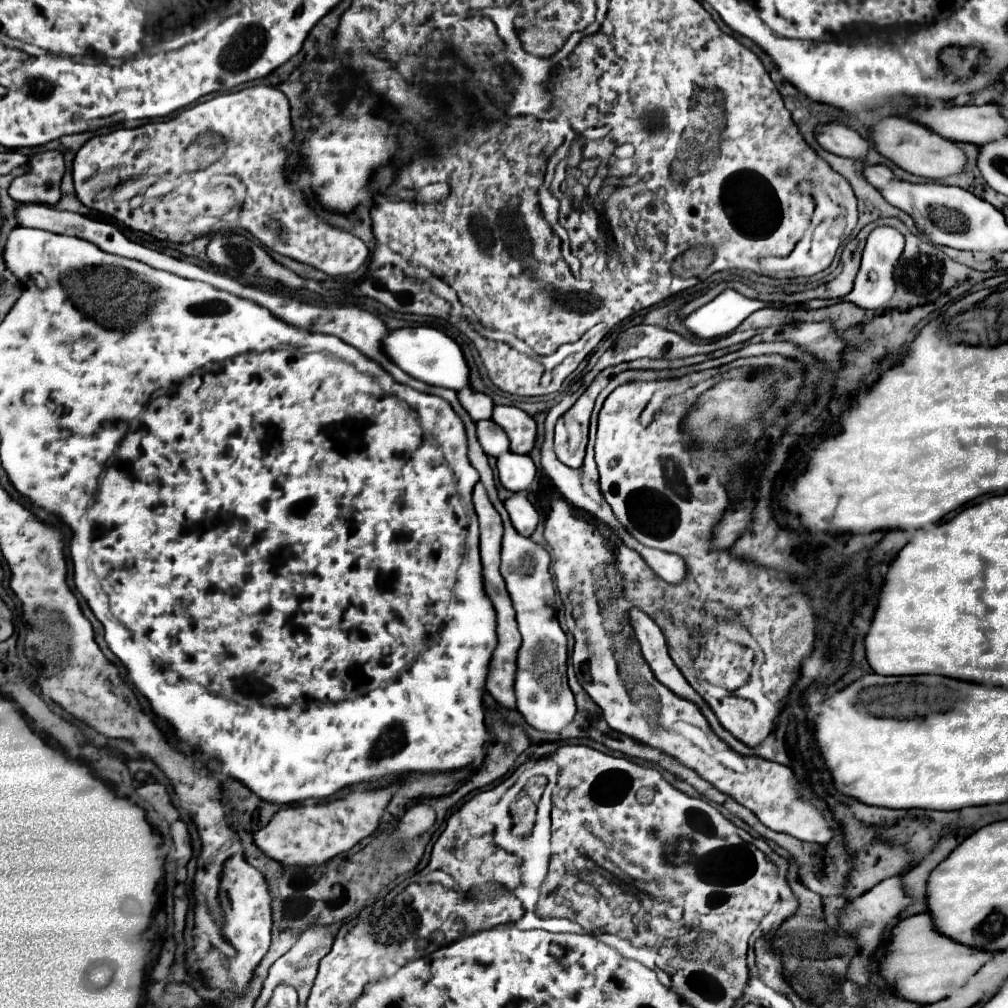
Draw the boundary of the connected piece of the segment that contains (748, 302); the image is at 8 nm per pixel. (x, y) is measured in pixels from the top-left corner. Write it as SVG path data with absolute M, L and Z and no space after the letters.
M724 289L714 301L688 315L684 325L700 339L714 339L732 333L748 315L766 305L766 301L748 299L736 289Z

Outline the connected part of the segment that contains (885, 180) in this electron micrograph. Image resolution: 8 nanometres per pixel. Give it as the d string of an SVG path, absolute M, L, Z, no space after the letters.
M872 165L864 169L864 177L876 187L876 189L884 189L884 185L898 181L896 175L892 173L892 169L888 165Z

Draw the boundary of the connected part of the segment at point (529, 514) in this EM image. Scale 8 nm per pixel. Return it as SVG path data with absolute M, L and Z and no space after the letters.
M514 493L506 503L506 511L510 513L512 525L518 529L520 535L530 537L538 525L538 511L534 509L534 505L526 499L524 493Z

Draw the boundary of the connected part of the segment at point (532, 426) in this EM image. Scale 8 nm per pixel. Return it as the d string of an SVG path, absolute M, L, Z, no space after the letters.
M494 407L492 415L494 423L498 423L506 435L510 437L510 451L528 455L536 443L536 421L518 407Z

